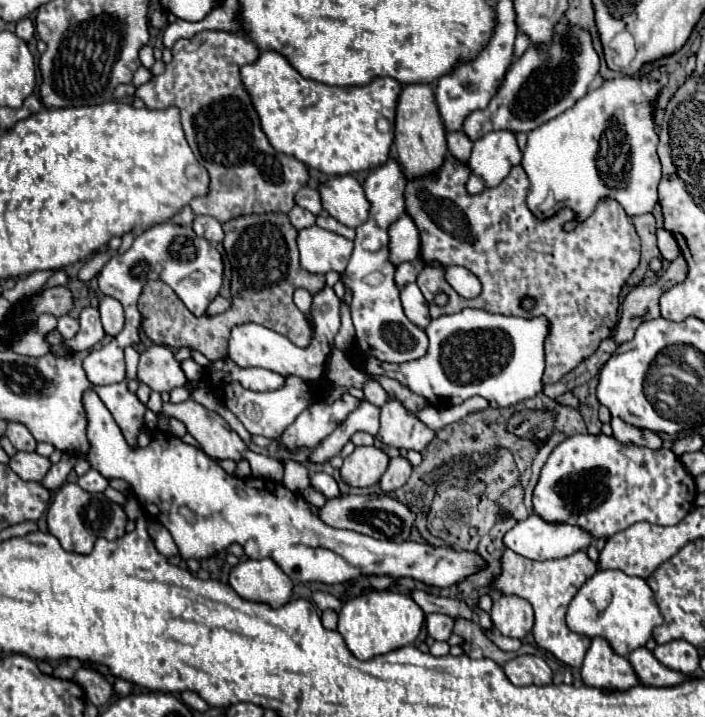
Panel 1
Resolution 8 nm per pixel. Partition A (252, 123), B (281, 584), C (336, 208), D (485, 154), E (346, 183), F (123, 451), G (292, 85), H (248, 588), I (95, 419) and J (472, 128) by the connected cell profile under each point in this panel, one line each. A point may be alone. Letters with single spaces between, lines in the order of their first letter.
A
B H
C E
D
F I
G
J

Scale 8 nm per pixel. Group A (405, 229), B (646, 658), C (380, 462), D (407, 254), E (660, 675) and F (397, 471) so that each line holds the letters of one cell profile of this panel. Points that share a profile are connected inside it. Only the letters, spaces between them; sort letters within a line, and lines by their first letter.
A D
B E
C
F

